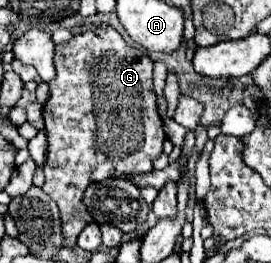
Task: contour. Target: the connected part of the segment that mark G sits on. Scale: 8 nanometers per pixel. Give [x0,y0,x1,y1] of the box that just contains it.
[43,25,163,247]

